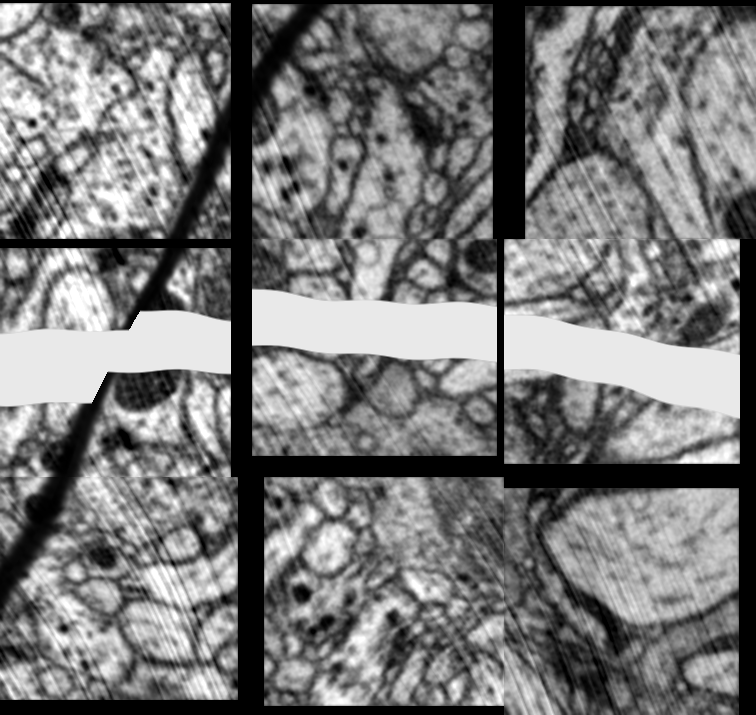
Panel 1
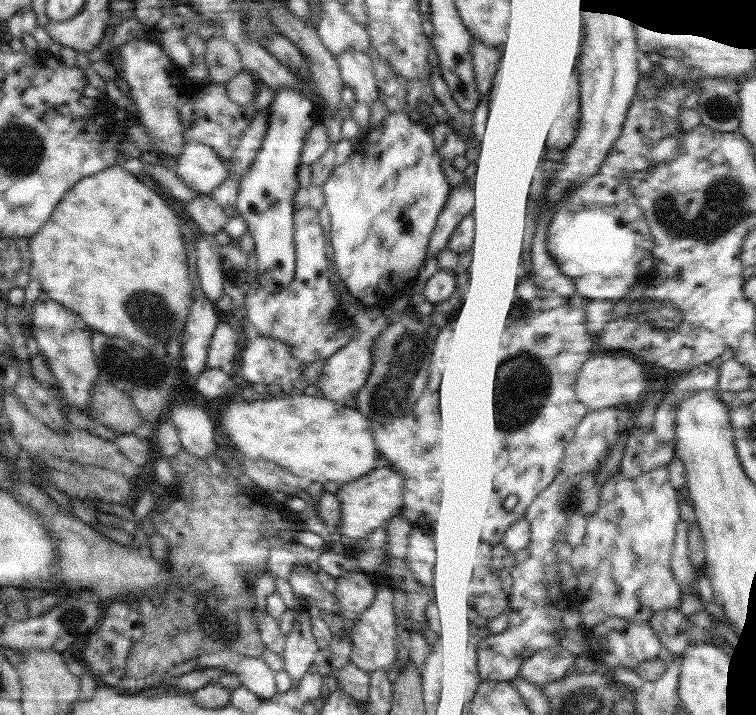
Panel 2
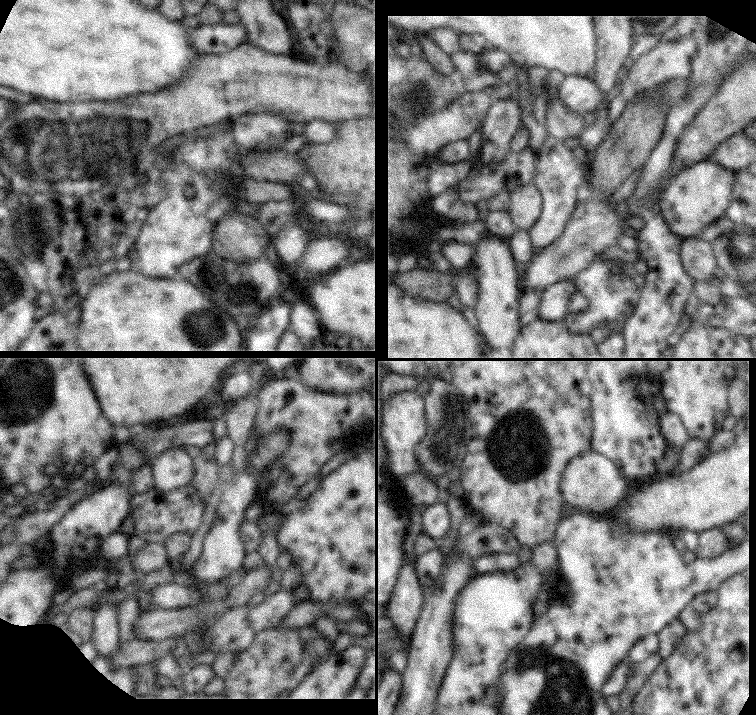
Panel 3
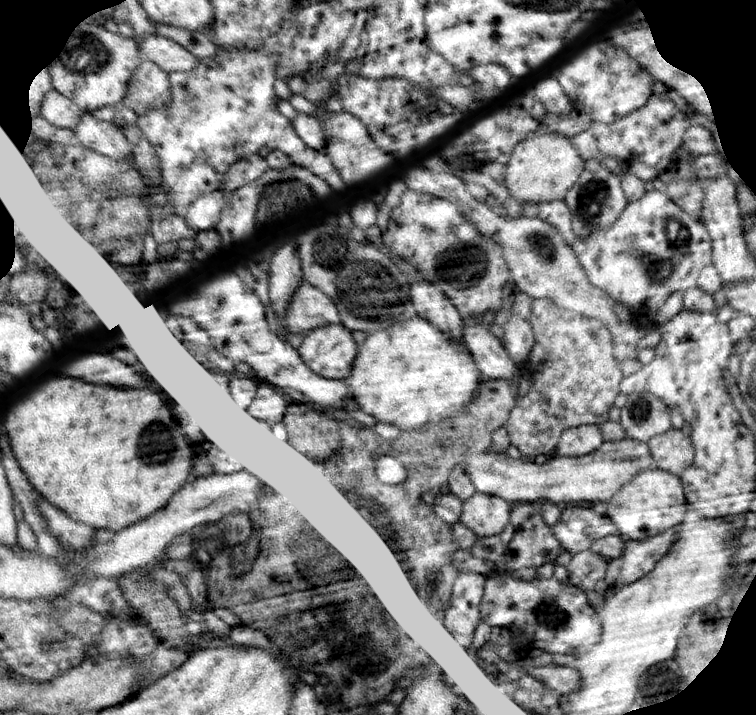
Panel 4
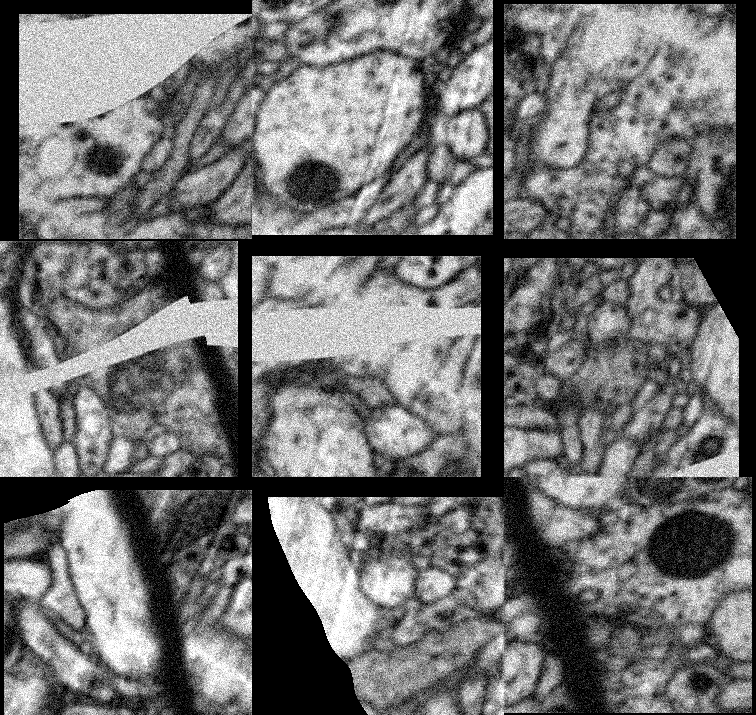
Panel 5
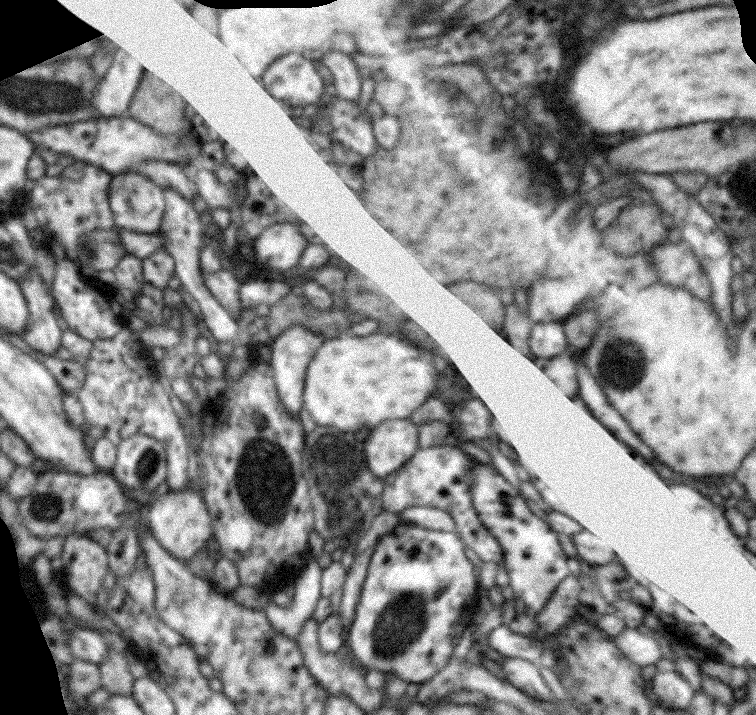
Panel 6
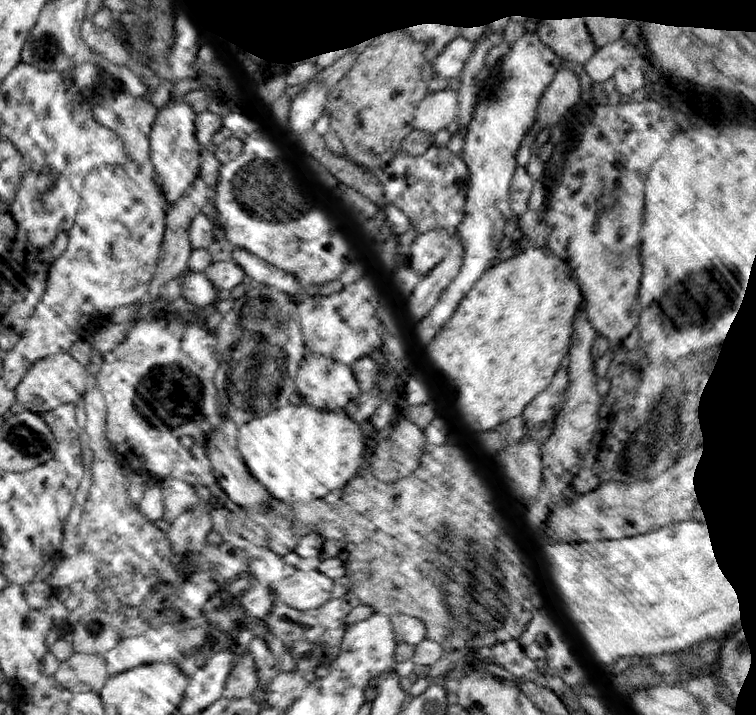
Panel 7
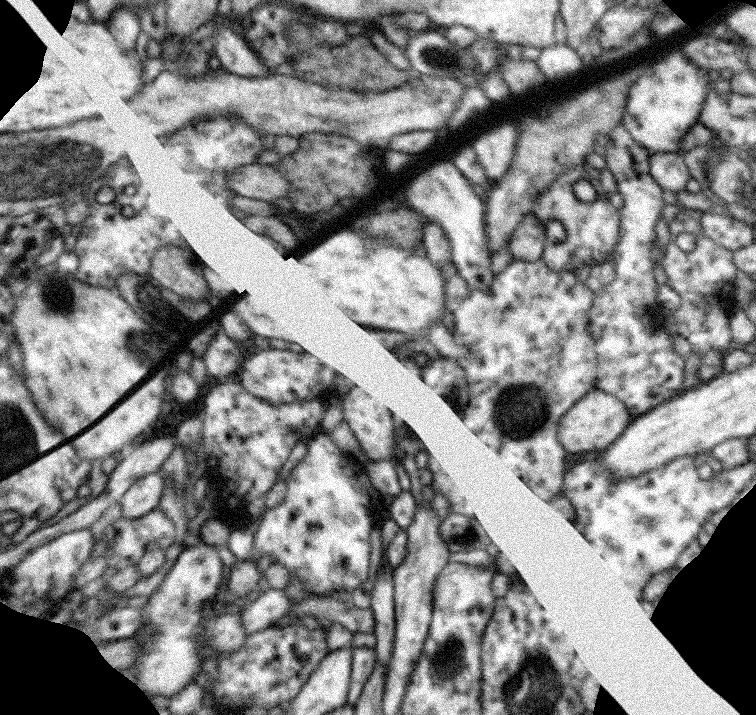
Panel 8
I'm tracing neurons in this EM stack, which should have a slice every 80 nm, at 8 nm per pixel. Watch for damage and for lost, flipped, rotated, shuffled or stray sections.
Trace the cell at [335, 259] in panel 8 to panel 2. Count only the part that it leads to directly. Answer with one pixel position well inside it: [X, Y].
[315, 440]

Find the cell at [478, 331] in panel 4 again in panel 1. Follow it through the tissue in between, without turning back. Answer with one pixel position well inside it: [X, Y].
[182, 474]

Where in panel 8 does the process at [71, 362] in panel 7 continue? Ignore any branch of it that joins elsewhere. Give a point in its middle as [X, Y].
[598, 422]

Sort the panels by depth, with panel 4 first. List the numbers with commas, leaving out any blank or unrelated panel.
4, 1, 7, 6, 5, 2, 3, 8

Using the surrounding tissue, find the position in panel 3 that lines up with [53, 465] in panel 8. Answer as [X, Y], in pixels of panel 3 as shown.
[80, 425]

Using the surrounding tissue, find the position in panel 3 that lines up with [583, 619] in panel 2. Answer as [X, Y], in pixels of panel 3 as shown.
[702, 318]

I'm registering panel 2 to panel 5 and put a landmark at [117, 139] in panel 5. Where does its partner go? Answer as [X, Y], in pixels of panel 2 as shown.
[405, 162]

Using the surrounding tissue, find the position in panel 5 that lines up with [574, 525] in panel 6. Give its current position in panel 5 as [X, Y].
[442, 163]

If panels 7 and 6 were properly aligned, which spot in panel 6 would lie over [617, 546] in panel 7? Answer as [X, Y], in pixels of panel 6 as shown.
[694, 117]

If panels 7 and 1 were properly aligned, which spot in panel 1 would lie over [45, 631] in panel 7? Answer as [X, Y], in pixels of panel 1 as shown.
[54, 557]

